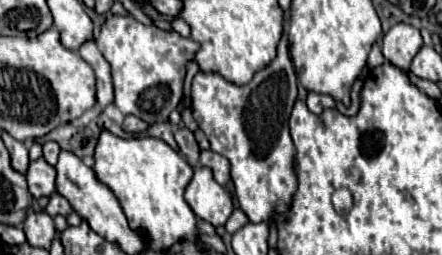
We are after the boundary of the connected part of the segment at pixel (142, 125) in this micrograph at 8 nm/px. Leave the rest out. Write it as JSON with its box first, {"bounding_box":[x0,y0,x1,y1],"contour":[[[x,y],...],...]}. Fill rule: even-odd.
{"bounding_box":[122,115,148,133],"contour":[[[128,115],[124,119],[124,123],[122,123],[122,129],[128,131],[128,133],[138,133],[138,131],[144,131],[146,127],[148,127],[148,123],[142,121],[142,119],[138,119],[138,117],[134,117],[134,115]]]}

